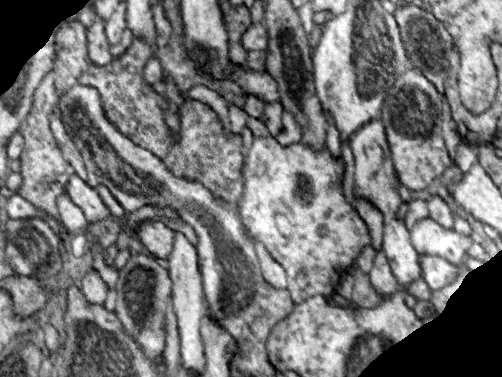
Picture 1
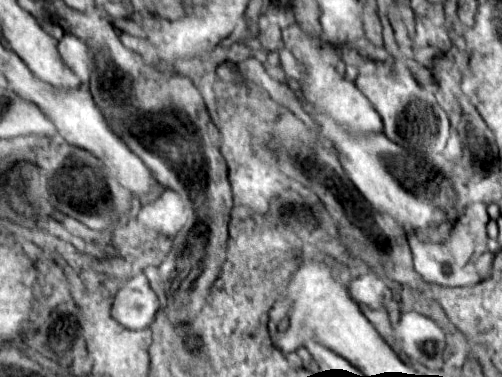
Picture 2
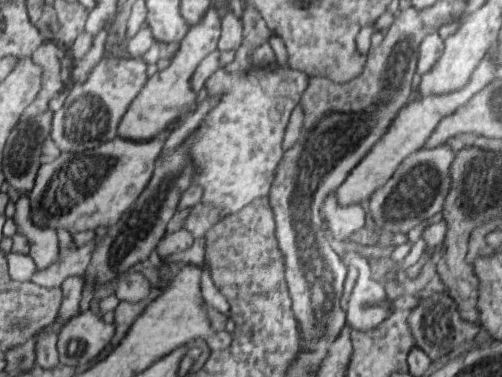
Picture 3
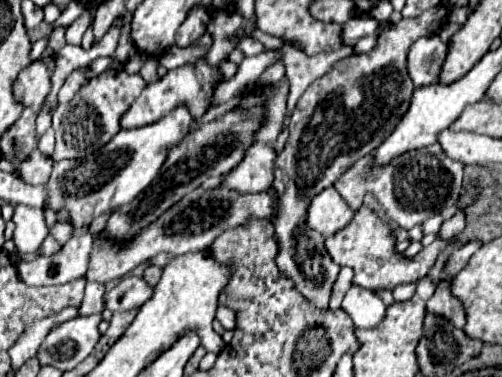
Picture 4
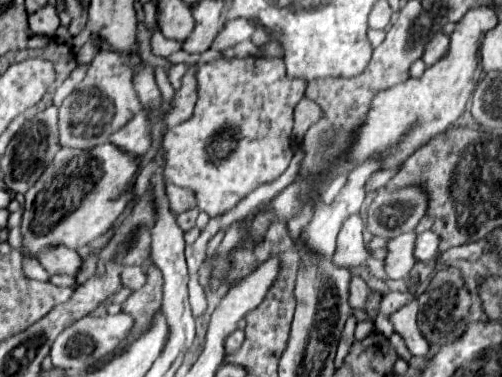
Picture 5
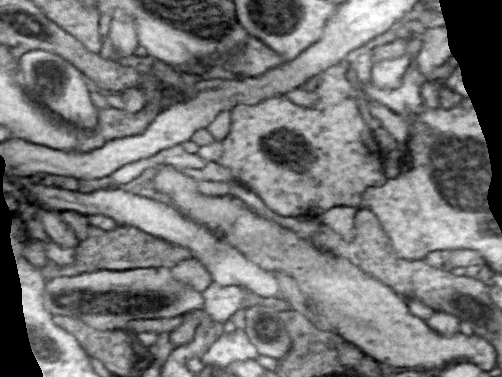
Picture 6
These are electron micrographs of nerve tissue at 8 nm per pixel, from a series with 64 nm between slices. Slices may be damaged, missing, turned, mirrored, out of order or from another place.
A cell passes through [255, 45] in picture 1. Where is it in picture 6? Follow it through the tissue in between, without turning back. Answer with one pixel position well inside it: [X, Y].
[134, 97]

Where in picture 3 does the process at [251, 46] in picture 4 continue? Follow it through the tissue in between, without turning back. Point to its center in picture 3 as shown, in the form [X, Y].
[232, 26]

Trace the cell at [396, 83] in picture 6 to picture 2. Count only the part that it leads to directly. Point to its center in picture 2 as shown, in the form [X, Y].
[340, 15]

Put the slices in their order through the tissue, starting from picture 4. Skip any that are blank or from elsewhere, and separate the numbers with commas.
4, 2, 3, 1, 5, 6

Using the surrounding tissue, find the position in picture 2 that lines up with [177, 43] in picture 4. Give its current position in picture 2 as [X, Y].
[324, 43]

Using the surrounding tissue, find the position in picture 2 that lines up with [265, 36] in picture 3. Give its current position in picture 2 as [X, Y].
[236, 36]

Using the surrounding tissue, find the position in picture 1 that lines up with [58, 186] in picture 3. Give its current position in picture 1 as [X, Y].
[379, 44]

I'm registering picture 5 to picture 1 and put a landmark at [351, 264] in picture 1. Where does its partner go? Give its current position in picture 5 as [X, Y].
[243, 64]

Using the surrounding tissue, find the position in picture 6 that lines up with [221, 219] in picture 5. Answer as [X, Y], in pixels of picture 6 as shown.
[213, 169]

